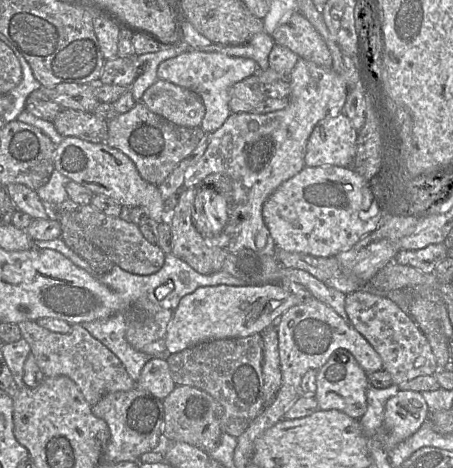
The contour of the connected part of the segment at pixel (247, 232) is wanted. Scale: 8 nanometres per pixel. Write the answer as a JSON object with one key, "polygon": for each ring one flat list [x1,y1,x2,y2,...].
{"polygon":[[299,58,289,75,289,83,289,104,285,109,264,114,231,113,219,129,208,135,205,153,185,172,183,188,197,187,196,193,209,174,222,173,230,177,241,223,230,235,229,253,249,248,275,256,275,242,262,215,263,205,283,182,306,167,307,142,316,124,325,117,343,113,348,86,333,68,323,68]]}

